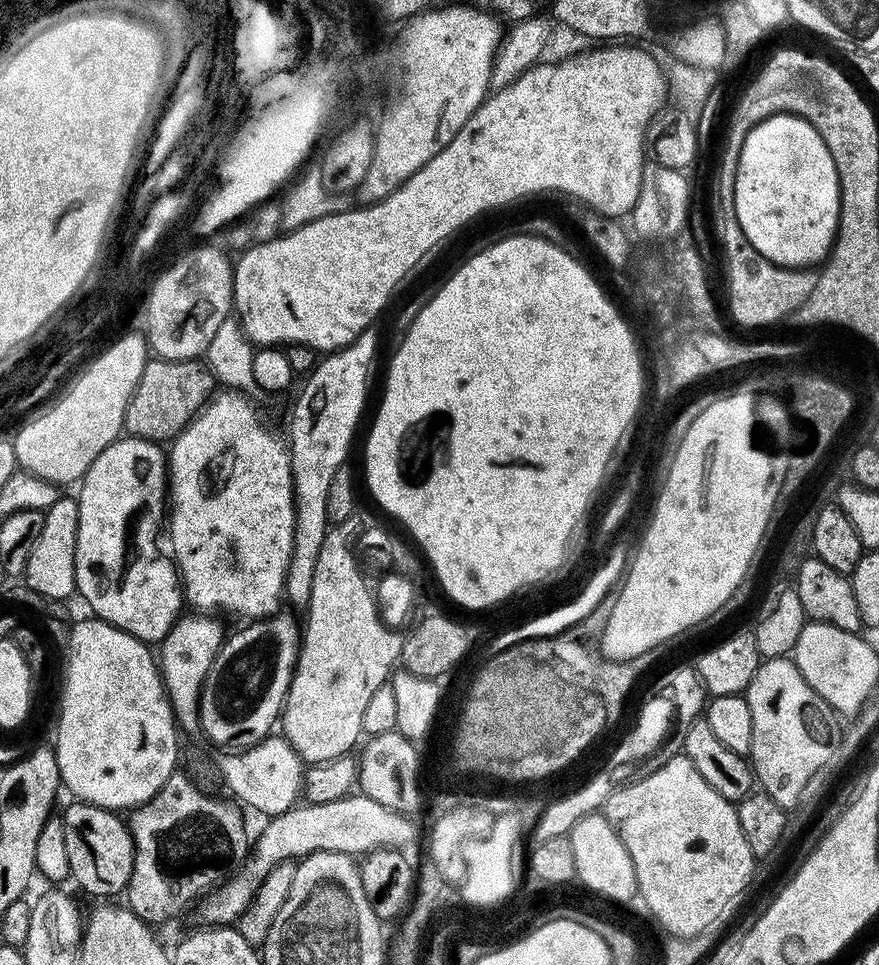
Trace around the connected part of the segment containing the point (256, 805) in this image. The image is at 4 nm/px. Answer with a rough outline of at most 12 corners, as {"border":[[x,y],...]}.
{"border":[[279,735],[224,754],[220,776],[264,818],[301,799],[305,765]]}

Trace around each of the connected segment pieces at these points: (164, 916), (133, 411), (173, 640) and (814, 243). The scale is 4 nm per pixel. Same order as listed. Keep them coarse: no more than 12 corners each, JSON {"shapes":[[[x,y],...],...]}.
{"shapes":[[[177,770],[127,821],[149,926],[249,855],[241,809]],[[149,359],[123,431],[168,442],[213,395],[199,359]],[[208,614],[181,615],[158,671],[183,731],[200,732],[200,691],[226,639]],[[791,114],[746,134],[734,210],[783,268],[827,260],[840,183]]]}

